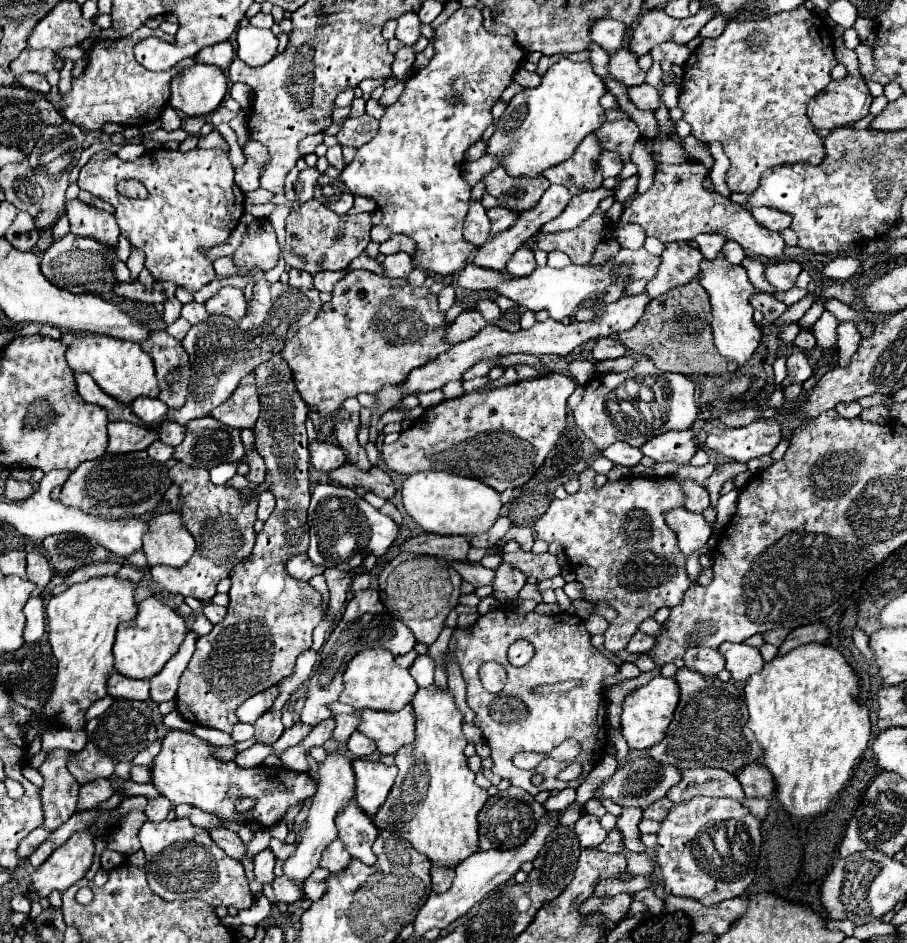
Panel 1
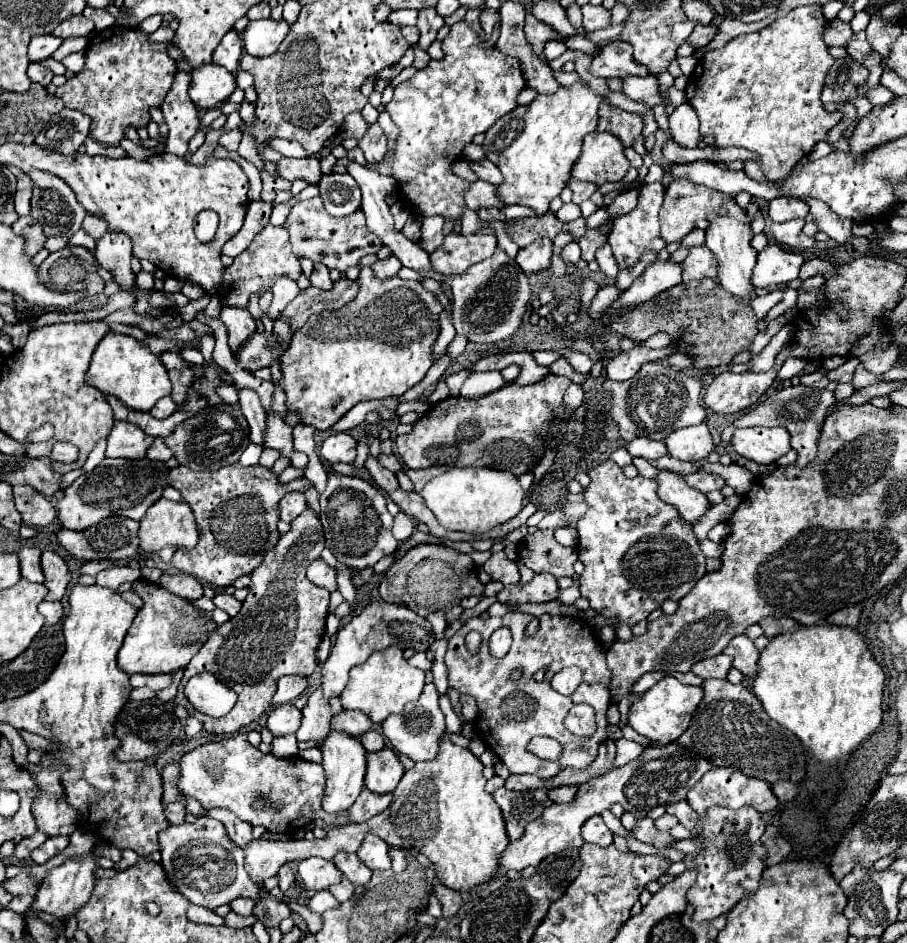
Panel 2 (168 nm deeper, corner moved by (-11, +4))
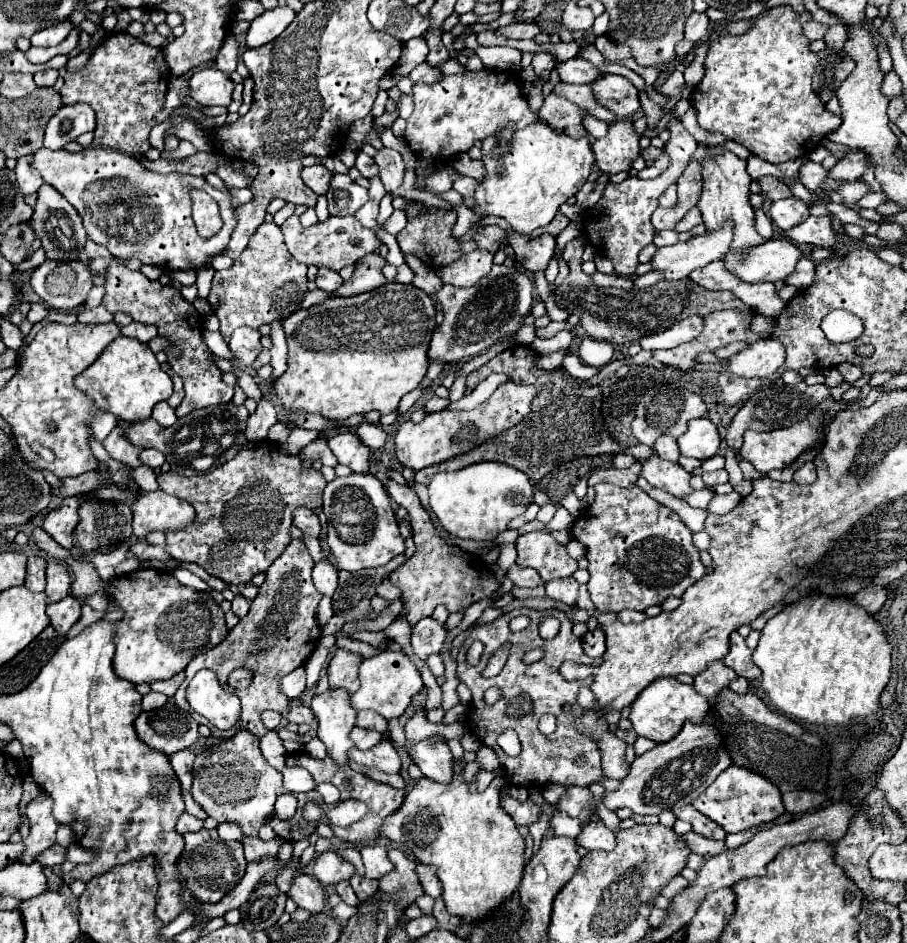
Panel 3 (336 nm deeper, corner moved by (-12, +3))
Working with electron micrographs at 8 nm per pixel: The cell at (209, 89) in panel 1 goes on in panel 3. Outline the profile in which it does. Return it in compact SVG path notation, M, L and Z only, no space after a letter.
M216 67L200 69L190 79L190 95L202 107L208 105L228 107L232 101L232 89L234 83L228 79L228 75L220 73Z

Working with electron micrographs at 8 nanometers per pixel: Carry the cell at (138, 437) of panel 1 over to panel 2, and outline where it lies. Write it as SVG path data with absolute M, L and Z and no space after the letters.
M115 422L113 430L107 438L107 458L125 458L125 460L139 460L145 458L147 448L151 446L155 438L147 436L141 428L127 424L127 422Z

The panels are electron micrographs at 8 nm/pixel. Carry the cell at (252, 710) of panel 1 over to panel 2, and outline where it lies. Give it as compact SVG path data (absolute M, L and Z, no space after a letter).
M283 676L277 680L277 692L273 696L273 706L293 702L307 690L307 678L305 676Z

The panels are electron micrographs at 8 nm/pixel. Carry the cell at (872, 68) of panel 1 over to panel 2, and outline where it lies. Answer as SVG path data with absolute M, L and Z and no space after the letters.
M857 32L857 34L851 36L851 40L849 40L849 44L845 46L845 50L847 50L857 62L863 62L865 56L867 56L873 48L869 46L869 42L867 42L867 38L865 38L865 32Z

